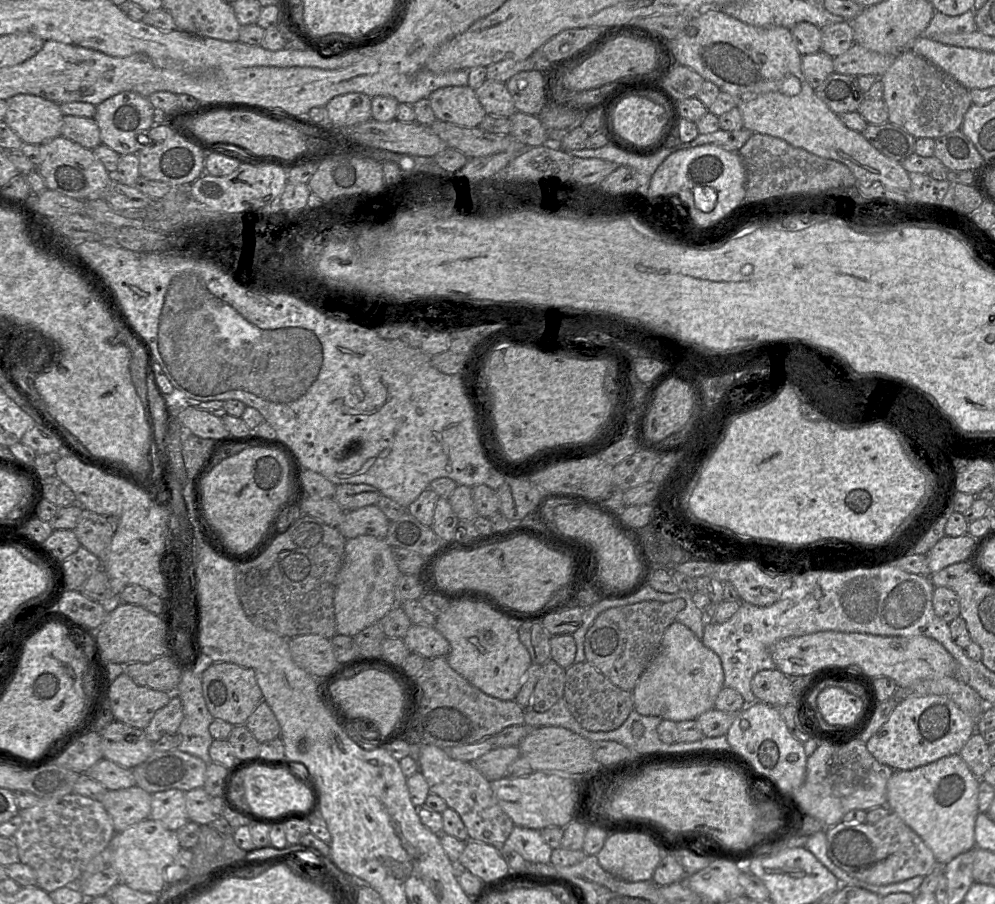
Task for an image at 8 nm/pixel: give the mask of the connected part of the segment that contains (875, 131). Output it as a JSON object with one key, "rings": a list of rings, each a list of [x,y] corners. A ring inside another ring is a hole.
{"rings":[[[891,122],[868,124],[862,134],[882,154],[896,161],[903,161],[915,152],[916,139]]]}

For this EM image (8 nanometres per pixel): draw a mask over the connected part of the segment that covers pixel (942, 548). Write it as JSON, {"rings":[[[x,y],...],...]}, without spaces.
{"rings":[[[969,534],[958,537],[944,536],[926,554],[930,574],[943,568],[964,562],[973,544],[973,537]]]}

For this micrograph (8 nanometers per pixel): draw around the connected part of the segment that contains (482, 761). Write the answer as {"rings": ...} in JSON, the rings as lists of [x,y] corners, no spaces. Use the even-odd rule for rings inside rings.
{"rings":[[[518,746],[494,748],[488,753],[469,762],[489,781],[496,781],[506,776],[508,767],[521,756]]]}

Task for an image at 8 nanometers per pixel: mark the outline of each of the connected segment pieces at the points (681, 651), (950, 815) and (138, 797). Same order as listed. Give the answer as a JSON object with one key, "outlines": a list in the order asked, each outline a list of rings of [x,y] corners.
{"outlines":[[[[675,621],[665,630],[657,654],[632,690],[634,709],[644,716],[659,716],[674,722],[696,720],[699,715],[714,708],[723,687],[724,672],[719,656],[707,648],[687,626]]],[[[959,754],[946,756],[910,770],[894,770],[887,782],[887,804],[932,850],[936,861],[947,864],[975,846],[975,822],[978,813],[978,779]]],[[[137,785],[105,793],[101,803],[109,814],[116,833],[150,817],[151,796]]]]}

